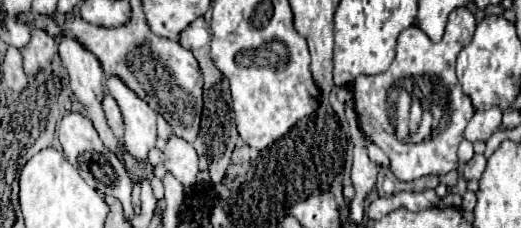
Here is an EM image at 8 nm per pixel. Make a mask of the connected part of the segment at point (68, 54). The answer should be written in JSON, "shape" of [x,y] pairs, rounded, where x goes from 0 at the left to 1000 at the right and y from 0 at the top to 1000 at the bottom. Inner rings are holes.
{"shape":[[[121,132],[121,140],[113,149],[109,202],[113,202],[113,246],[117,246],[117,263],[121,263],[121,289],[125,289],[129,316],[132,316],[136,386],[140,386],[144,421],[159,447],[163,491],[167,491],[167,509],[175,518],[179,553],[186,561],[186,579],[190,579],[194,614],[202,623],[202,640],[205,640],[213,667],[228,675],[228,667],[232,667],[228,623],[225,623],[225,605],[217,596],[217,579],[209,570],[209,553],[205,553],[205,535],[202,535],[198,474],[194,474],[194,439],[198,439],[198,412],[202,412],[202,377],[198,377],[198,298],[194,298],[190,263],[186,263],[182,237],[175,237],[175,219],[167,219],[132,132]]]}

